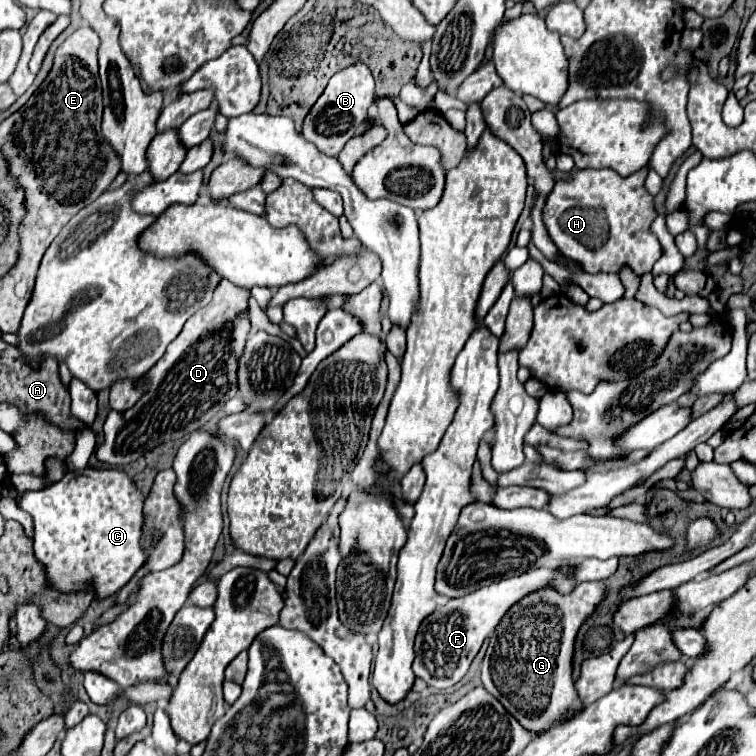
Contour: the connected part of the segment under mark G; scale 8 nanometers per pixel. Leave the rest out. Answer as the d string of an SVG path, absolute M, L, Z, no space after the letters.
M603 582L577 584L569 596L561 596L553 592L553 588L541 588L541 592L533 592L513 604L501 618L501 624L497 624L481 664L481 680L485 690L489 690L525 730L533 734L547 732L551 726L575 718L585 708L571 678L575 636L605 596L607 586Z

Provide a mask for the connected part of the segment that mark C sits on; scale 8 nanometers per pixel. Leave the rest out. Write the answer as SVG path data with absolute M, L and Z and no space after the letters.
M85 468L85 470L77 470L77 472L67 472L63 476L63 480L59 480L57 484L41 490L41 492L25 492L19 500L19 506L23 510L29 510L29 514L33 516L35 520L35 554L37 554L37 560L43 564L45 572L47 572L47 580L49 584L59 590L59 592L83 592L83 590L89 590L91 586L95 588L97 592L97 600L105 600L109 596L113 596L119 588L123 588L127 584L127 580L131 580L131 576L145 564L147 560L147 554L143 552L143 544L141 544L141 538L143 538L143 522L145 522L145 510L143 510L143 504L147 500L147 494L143 494L137 484L123 472L123 470L117 470L117 468Z

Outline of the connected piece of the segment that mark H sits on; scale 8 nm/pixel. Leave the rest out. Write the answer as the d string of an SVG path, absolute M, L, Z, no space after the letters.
M645 168L637 170L635 174L623 178L613 170L577 170L575 178L571 180L557 180L553 192L549 194L545 208L543 208L543 222L551 240L555 242L557 250L567 258L575 260L575 264L589 274L597 272L611 272L619 274L623 266L629 266L639 278L649 274L653 264L661 256L661 244L657 236L649 230L653 220L657 218L657 210L653 204L653 196L645 188Z

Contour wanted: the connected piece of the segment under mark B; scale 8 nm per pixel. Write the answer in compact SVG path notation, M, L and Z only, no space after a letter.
M357 62L341 72L337 72L325 92L319 96L317 104L311 108L311 112L307 114L305 122L303 122L303 136L313 142L321 152L325 152L327 156L337 156L341 152L341 148L355 136L357 126L367 118L367 108L373 104L373 76L369 72L369 68L363 62Z

